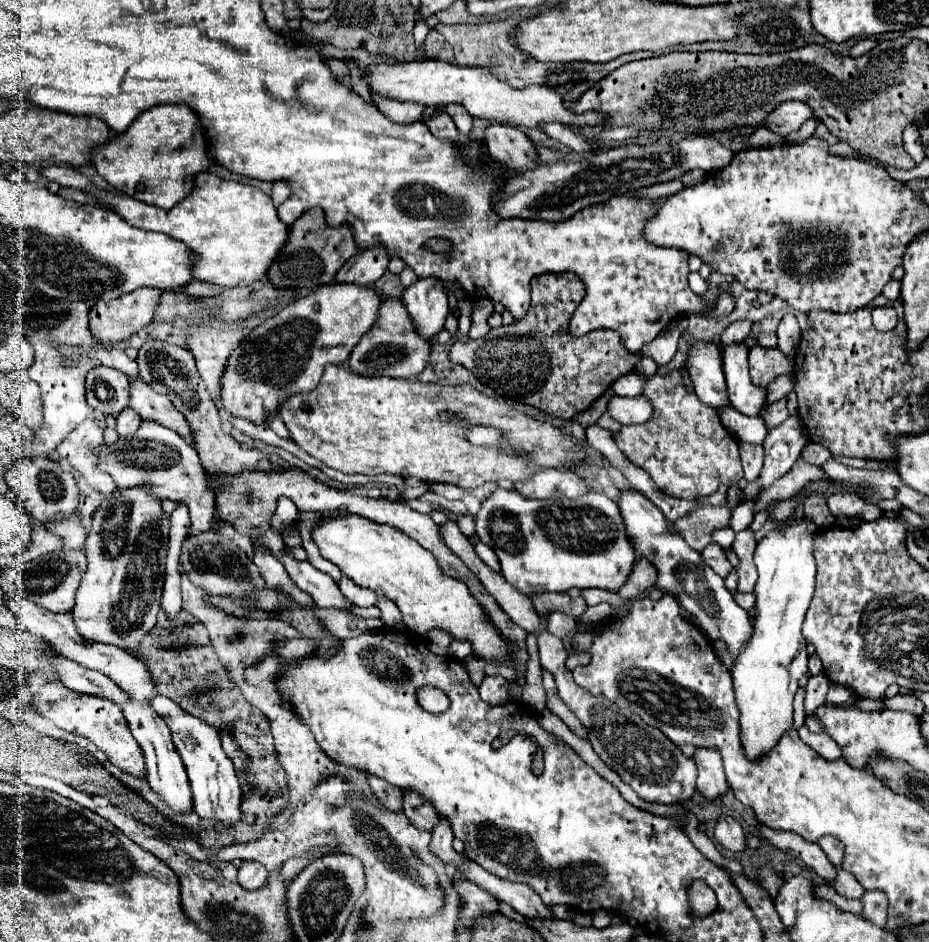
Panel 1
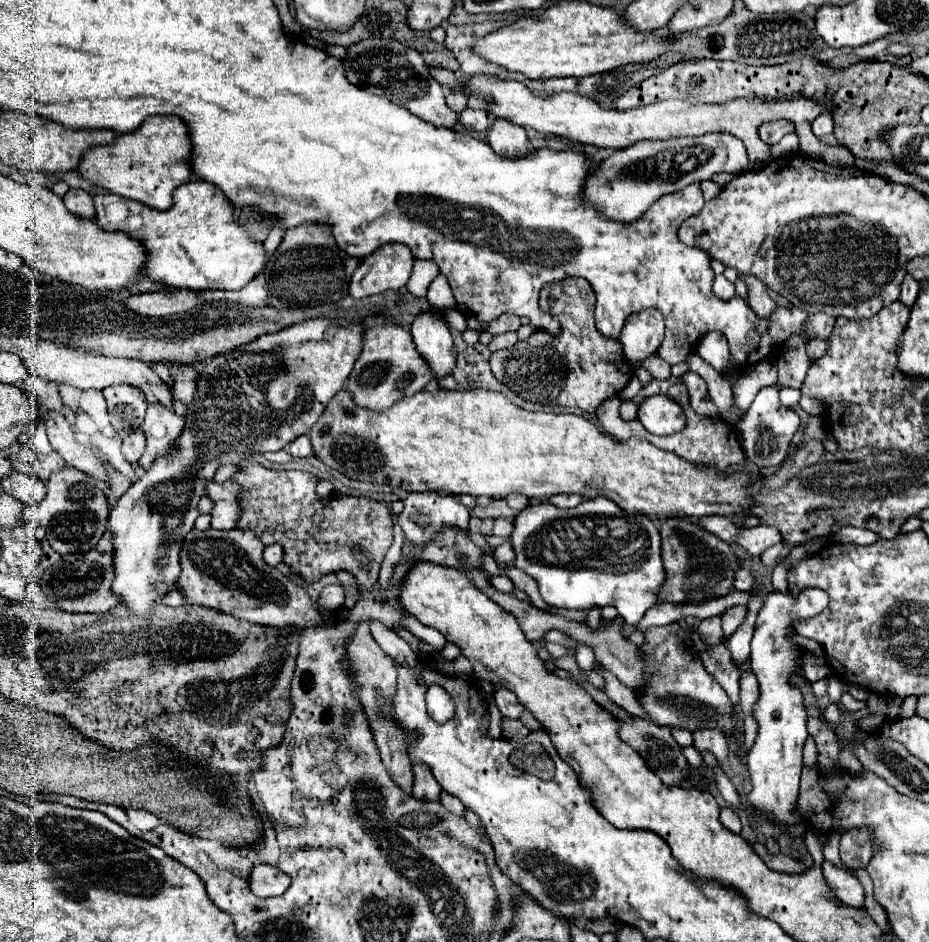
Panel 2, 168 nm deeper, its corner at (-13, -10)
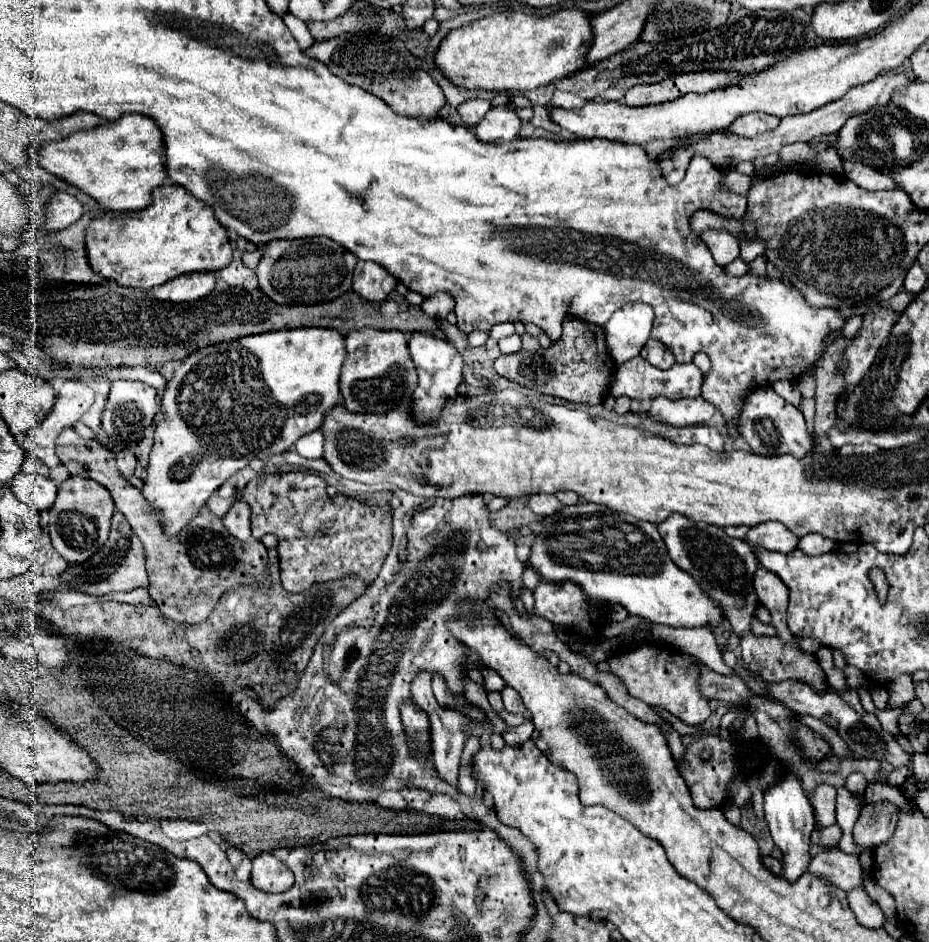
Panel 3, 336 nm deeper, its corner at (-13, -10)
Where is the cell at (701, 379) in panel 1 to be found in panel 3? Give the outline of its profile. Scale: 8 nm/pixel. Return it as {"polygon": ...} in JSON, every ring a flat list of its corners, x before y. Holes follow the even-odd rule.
{"polygon":[[641,356,621,364,611,382,611,396,629,396,637,400,667,396,667,398,697,398,701,394,701,370,695,364,673,364,669,370,653,368]]}

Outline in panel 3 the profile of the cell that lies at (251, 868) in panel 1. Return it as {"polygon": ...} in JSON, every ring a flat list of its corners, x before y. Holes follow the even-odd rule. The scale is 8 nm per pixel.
{"polygon":[[259,854,253,858,251,884,261,892,285,892,293,886,293,872,275,856]]}

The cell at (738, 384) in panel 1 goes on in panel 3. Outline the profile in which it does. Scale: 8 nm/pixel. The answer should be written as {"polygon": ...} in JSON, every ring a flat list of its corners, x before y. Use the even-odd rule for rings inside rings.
{"polygon":[[757,388,757,392,751,392,745,400,745,406,741,410,741,436,749,444,753,454,761,456,783,456,791,454,797,458,803,458,813,452,811,434,807,432,805,418,793,404,787,404,781,396,771,392,771,388]]}

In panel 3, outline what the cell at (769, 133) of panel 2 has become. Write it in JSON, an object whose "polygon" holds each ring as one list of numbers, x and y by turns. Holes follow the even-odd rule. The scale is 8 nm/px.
{"polygon":[[745,114,741,118,737,118,729,128,727,132,733,132,733,134,739,134,739,136,745,136,745,138,753,138,753,136,759,136,759,134,765,134,773,128,777,128,779,120,775,116,769,116,769,114]]}

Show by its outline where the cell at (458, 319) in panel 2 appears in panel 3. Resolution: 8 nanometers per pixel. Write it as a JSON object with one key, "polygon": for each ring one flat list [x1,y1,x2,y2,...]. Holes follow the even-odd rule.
{"polygon":[[445,292,437,294,437,296,431,296,427,298,423,304,421,304,421,310,425,314,429,314,431,318,437,318,437,320,443,320,449,312,455,310,455,304,453,304,453,298]]}

